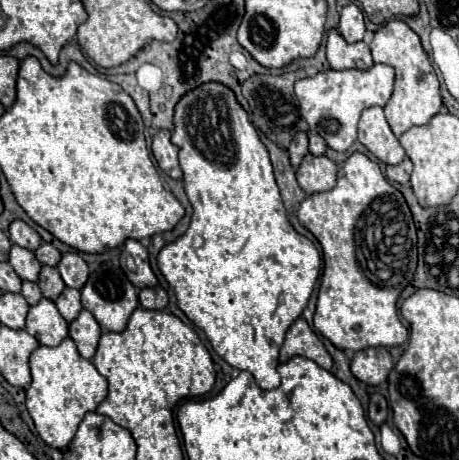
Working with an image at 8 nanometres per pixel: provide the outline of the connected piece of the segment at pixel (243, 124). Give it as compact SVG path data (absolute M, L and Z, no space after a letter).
M209 82L209 86L199 86L197 90L191 90L189 94L185 94L185 98L181 98L181 102L177 104L177 110L175 110L175 128L173 128L173 144L177 144L181 150L179 150L179 162L181 162L181 170L183 170L183 184L185 184L185 192L187 192L187 198L193 206L193 218L191 218L191 224L187 228L187 232L177 238L175 242L167 244L159 256L157 256L157 264L159 264L159 270L161 274L165 276L165 280L169 282L169 286L175 290L175 296L177 296L177 304L179 308L183 310L183 314L197 326L205 332L205 336L209 338L213 350L227 362L231 364L233 368L239 368L239 370L247 370L255 376L257 384L261 386L261 390L275 390L279 386L279 372L277 372L277 366L279 366L279 348L285 340L285 334L289 330L289 326L303 314L303 310L307 308L307 302L311 298L311 292L315 288L316 282L320 277L322 269L322 256L319 250L313 246L311 240L307 240L305 236L297 234L295 228L291 226L291 222L287 220L287 212L285 212L285 206L281 202L281 194L279 194L279 188L275 184L275 178L273 178L273 166L269 162L269 154L267 154L267 148L265 144L259 140L259 134L255 130L255 126L249 122L249 116L247 112L237 104L235 100L235 94L227 88L227 86L217 86L215 82Z

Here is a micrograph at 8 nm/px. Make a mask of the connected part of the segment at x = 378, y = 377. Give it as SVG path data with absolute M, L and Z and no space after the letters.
M369 346L365 350L359 350L351 360L351 372L355 378L373 386L381 384L391 368L393 360L389 356L389 350L383 346Z

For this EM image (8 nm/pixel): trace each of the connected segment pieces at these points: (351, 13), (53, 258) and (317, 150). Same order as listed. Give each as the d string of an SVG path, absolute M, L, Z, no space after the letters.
M347 4L341 8L341 22L339 22L339 28L341 36L347 40L347 42L359 42L363 40L363 34L365 34L365 18L363 18L363 12L359 10L357 4Z
M43 242L43 244L35 250L35 256L37 256L37 260L39 260L43 266L57 266L57 264L61 262L61 252L59 252L55 246L47 244L47 242Z
M309 130L307 134L309 134L309 152L311 152L311 154L315 154L315 156L325 154L325 148L327 148L325 140L323 140L317 132L313 132L313 130Z

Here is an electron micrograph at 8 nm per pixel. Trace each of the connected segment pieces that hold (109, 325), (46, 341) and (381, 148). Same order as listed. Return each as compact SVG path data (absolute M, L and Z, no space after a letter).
M107 260L105 264L93 264L91 266L89 282L81 290L81 300L83 300L83 308L87 308L95 316L95 320L99 322L99 326L103 330L123 332L127 328L129 316L139 306L139 294L137 292L139 290L127 280L123 270L117 266L117 260L115 262Z
M41 298L37 306L29 308L25 330L43 346L59 346L69 336L69 324L47 298Z
M371 106L361 112L359 142L385 164L399 164L405 158L405 150L391 132L381 106Z

